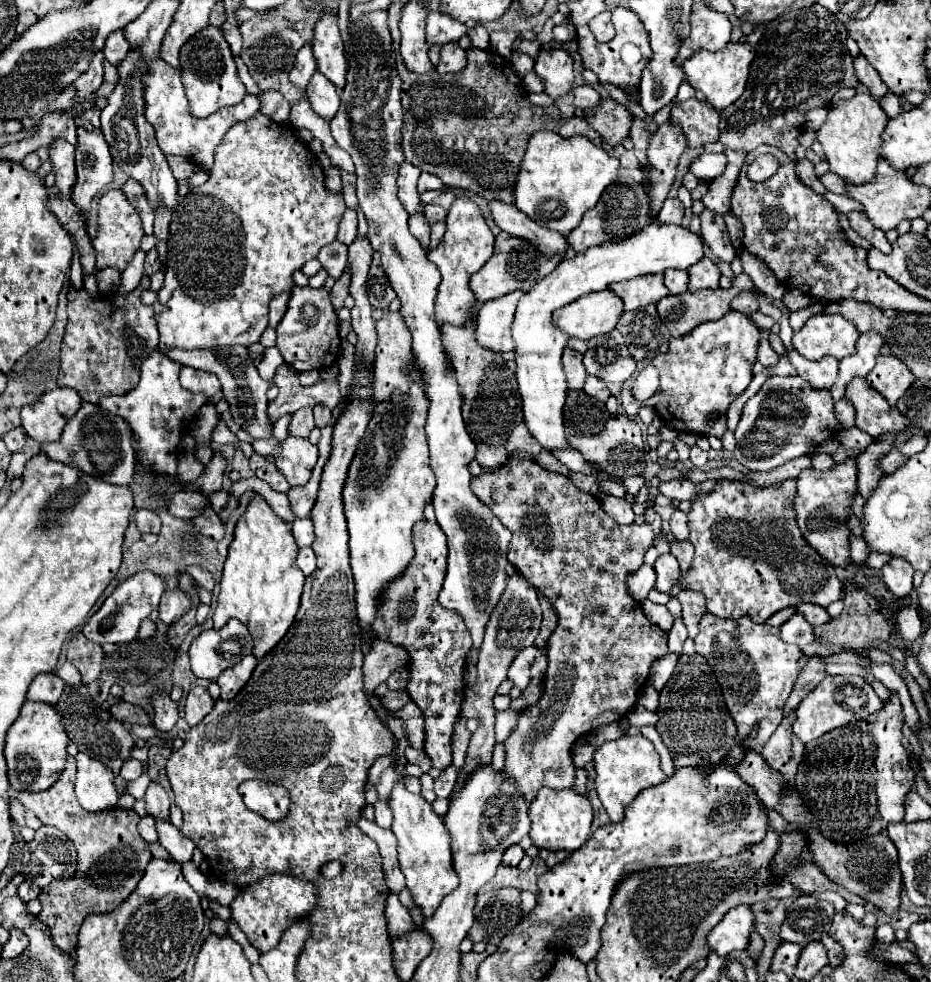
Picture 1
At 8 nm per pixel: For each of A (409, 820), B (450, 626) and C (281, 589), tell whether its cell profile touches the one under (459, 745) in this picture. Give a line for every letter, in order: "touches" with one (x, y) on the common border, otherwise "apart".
A: apart
B: touches (452, 738)
C: apart

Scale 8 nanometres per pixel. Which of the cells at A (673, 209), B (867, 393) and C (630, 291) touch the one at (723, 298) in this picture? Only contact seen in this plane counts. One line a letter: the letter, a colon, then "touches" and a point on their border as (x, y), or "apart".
A: apart
B: apart
C: touches (662, 298)

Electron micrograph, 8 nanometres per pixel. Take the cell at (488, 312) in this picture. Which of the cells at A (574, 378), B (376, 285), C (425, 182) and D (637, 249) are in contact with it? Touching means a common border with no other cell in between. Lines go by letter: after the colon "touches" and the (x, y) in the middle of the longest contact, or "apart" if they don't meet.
A: apart
B: apart
C: apart
D: touches (512, 322)

